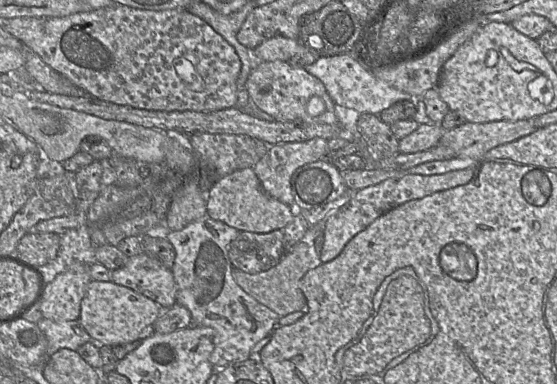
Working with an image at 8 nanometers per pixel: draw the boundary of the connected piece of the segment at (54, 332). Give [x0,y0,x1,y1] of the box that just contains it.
[36,319,103,357]

